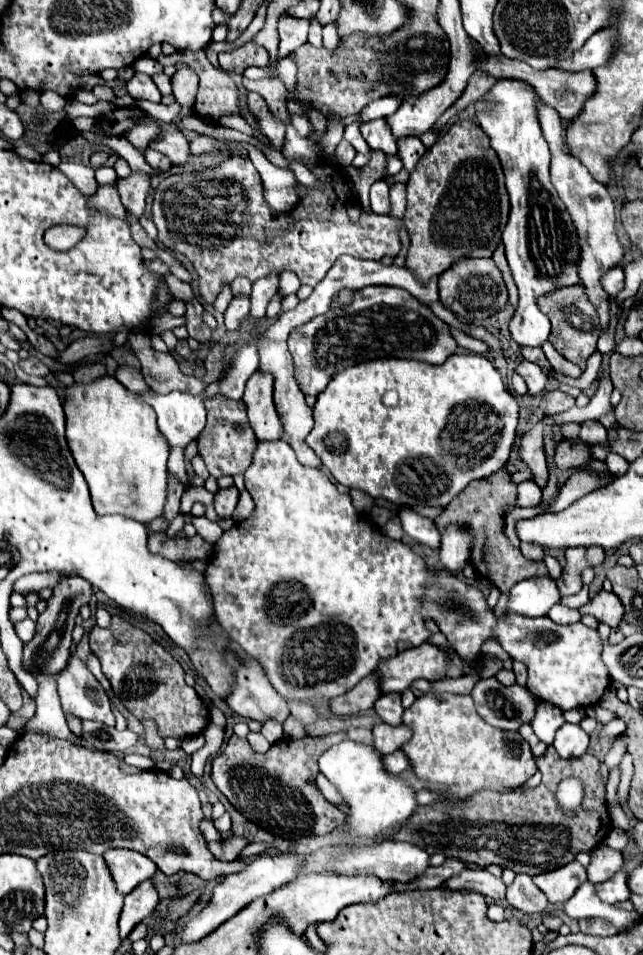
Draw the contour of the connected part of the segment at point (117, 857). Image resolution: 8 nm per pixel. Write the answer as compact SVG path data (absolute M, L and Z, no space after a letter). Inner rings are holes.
M107 850L103 858L113 874L117 892L123 896L157 872L157 866L149 858L133 850Z

